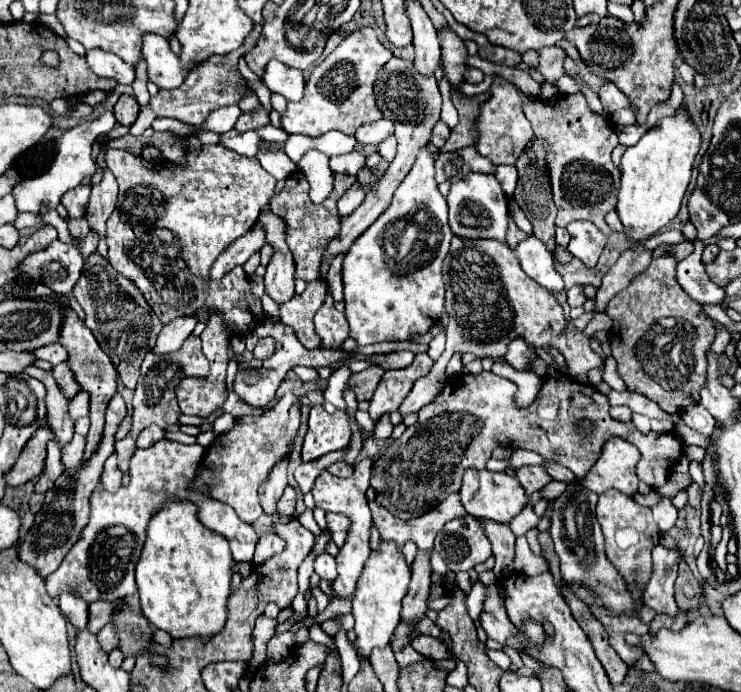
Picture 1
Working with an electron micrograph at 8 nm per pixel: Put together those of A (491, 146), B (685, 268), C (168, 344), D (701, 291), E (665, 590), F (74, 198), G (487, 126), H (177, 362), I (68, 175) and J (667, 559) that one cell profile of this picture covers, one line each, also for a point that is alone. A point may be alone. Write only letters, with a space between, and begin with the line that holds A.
A G
B D
C
E J
F
H
I

